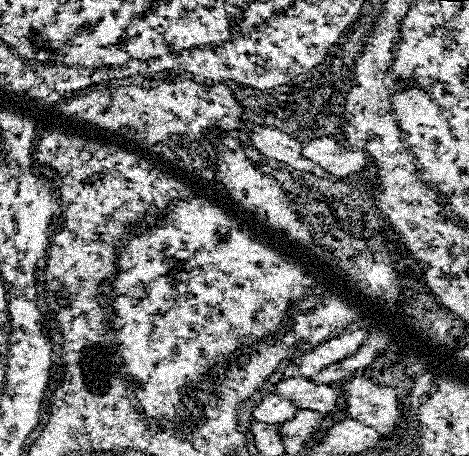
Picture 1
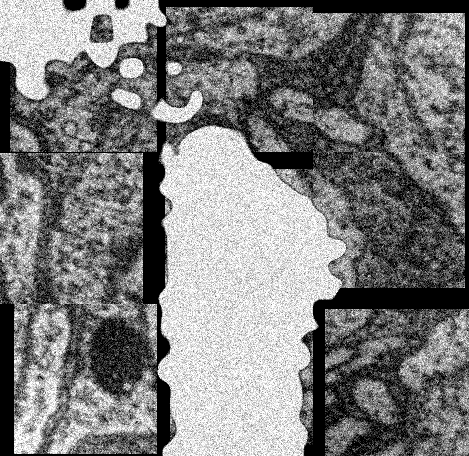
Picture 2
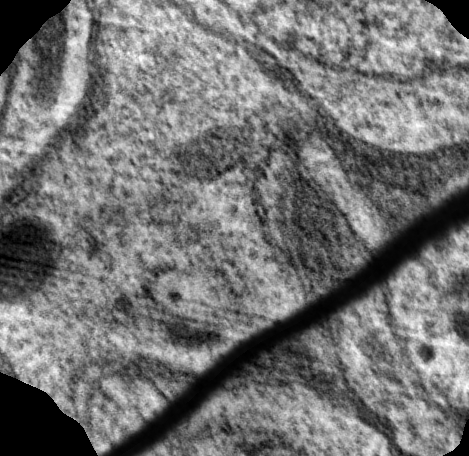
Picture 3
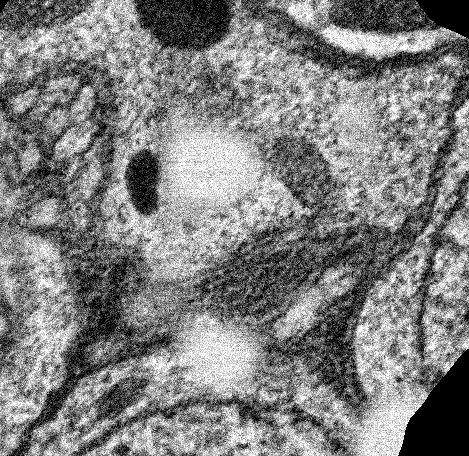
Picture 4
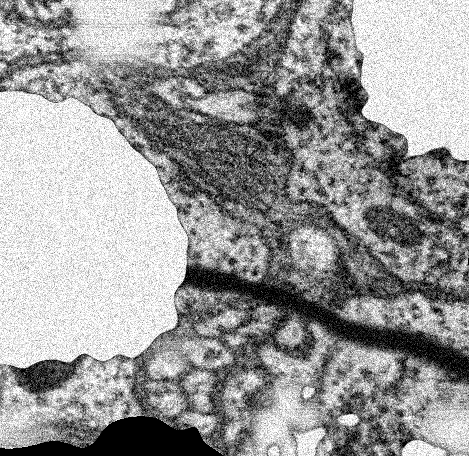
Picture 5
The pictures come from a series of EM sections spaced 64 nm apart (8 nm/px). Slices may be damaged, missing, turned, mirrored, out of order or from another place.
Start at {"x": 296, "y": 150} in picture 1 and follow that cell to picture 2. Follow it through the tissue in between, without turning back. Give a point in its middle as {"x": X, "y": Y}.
{"x": 299, "y": 106}

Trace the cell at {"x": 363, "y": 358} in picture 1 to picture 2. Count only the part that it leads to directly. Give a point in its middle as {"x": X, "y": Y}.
{"x": 366, "y": 353}

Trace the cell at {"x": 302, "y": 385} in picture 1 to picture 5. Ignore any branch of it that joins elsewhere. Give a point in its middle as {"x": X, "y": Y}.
{"x": 200, "y": 352}

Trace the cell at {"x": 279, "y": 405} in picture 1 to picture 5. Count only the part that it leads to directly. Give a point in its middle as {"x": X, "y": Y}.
{"x": 164, "y": 366}

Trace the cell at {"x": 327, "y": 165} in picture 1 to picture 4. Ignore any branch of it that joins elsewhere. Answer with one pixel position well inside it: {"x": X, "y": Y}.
{"x": 298, "y": 319}

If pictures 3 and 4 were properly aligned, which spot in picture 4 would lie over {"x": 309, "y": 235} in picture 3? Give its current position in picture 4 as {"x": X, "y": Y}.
{"x": 254, "y": 286}

